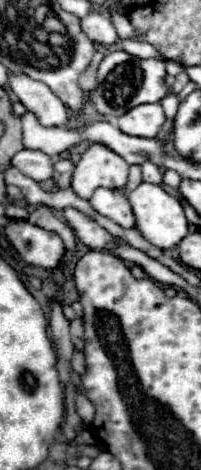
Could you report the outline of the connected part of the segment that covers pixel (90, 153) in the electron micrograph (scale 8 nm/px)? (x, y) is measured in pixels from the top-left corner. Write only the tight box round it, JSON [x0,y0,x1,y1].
[72,144,128,198]

